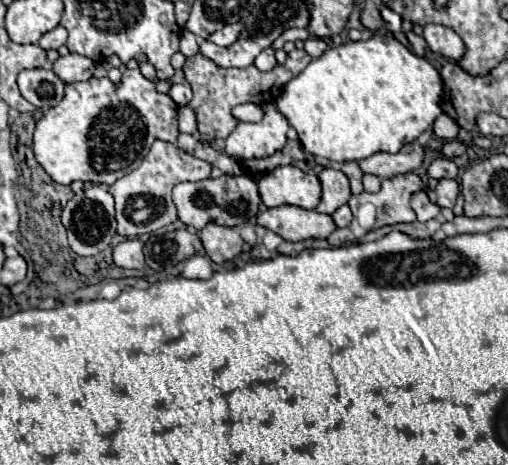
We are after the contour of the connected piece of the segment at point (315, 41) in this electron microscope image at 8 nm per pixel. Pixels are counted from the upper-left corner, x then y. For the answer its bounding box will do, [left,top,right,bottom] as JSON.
[305,37,327,57]

